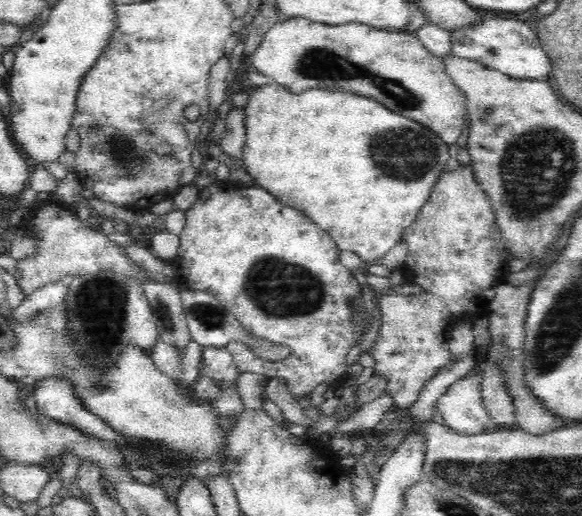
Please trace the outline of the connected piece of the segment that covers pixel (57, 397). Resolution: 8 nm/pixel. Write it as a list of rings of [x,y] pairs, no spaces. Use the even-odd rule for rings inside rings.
[[[52,374],[37,383],[33,395],[36,398],[38,411],[62,423],[79,428],[85,434],[106,440],[118,440],[126,444],[119,432],[116,432],[96,413],[90,413],[75,391],[75,386],[61,374]]]

